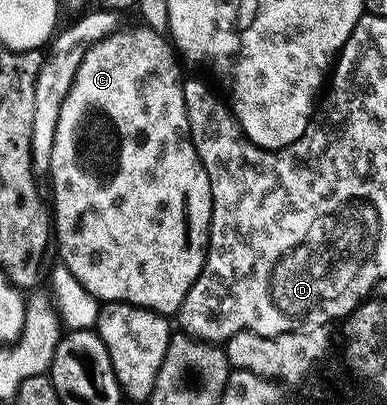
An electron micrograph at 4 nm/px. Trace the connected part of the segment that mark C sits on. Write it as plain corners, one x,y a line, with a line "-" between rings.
146,27
139,29
122,28
117,33
97,42
89,51
85,51
85,59
81,59
81,67
77,67
77,75
73,79
73,87
69,87
69,95
65,95
65,103
61,103
61,115
57,115
57,135
53,135
53,151
51,152
51,189
55,192
55,211
53,207
53,241
59,244
58,260
99,302
124,301
142,309
164,315
178,314
181,303
193,287
197,275
201,275
203,264
207,258
207,240
211,230
211,212
213,199
209,187
209,175
201,163
191,142
189,119
185,111
185,95
183,94
184,78
179,77
179,65
175,62
176,50
166,36

